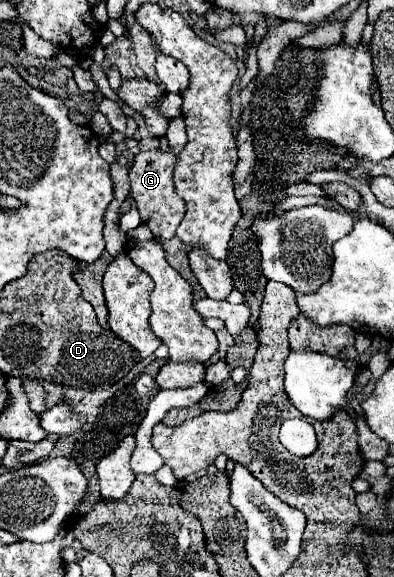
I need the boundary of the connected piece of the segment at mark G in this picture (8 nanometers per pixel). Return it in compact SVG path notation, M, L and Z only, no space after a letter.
M147 150L139 152L129 166L129 196L135 200L137 210L141 214L143 224L147 224L155 236L155 240L167 240L175 236L175 230L179 222L185 216L185 202L173 188L173 168L175 168L175 156L171 150Z

